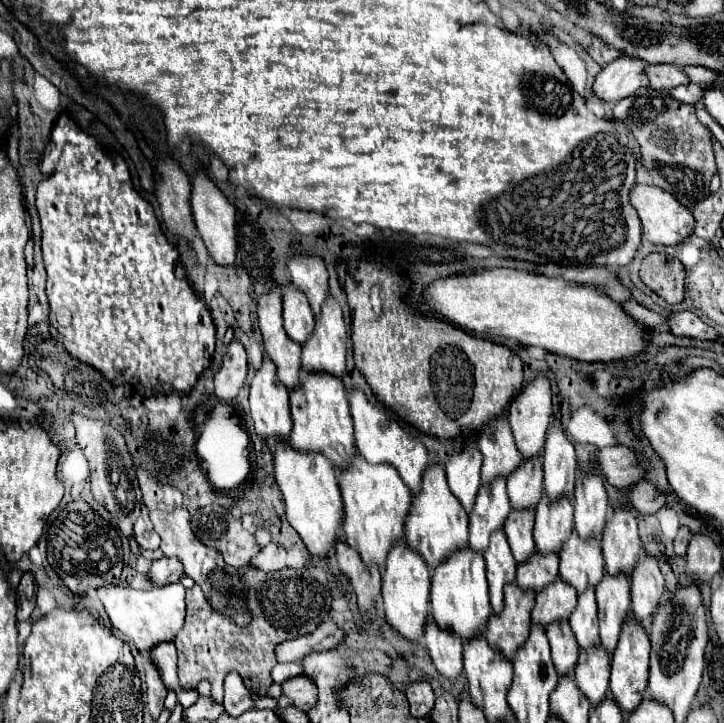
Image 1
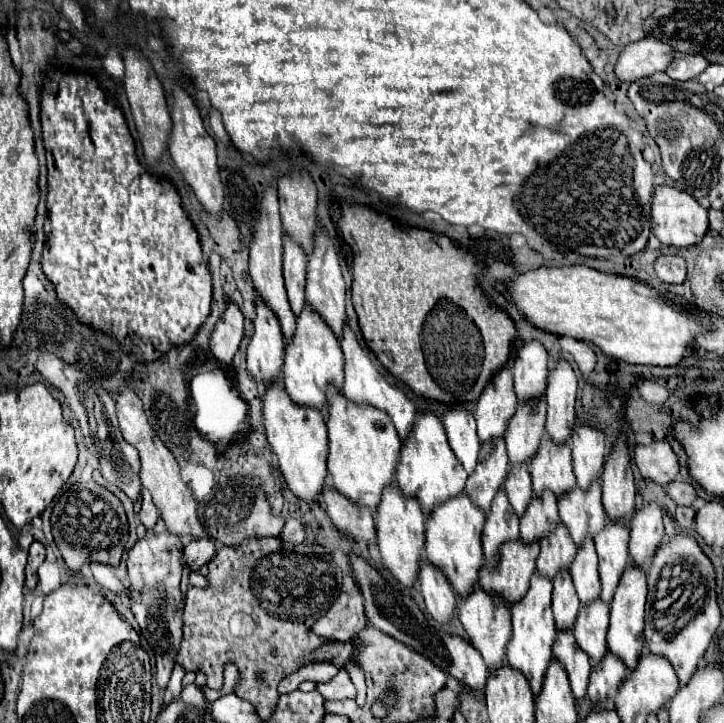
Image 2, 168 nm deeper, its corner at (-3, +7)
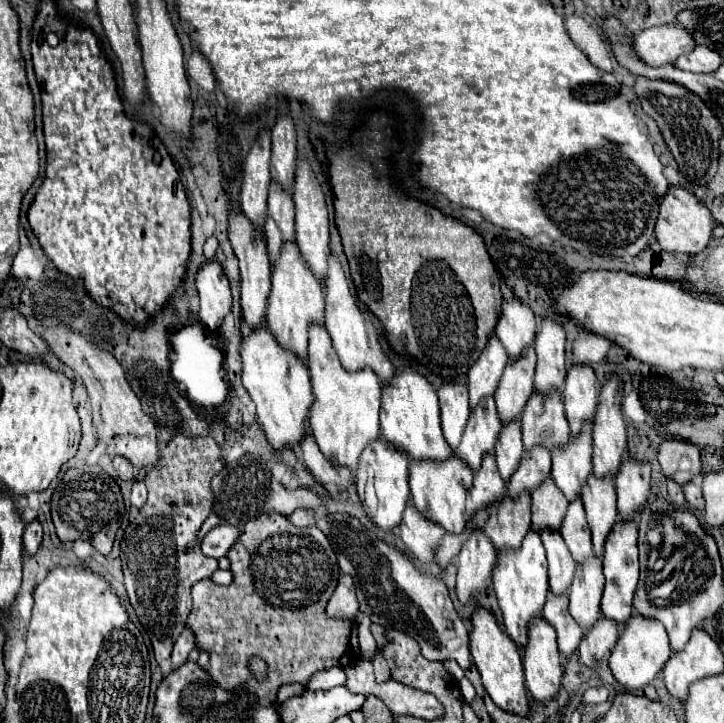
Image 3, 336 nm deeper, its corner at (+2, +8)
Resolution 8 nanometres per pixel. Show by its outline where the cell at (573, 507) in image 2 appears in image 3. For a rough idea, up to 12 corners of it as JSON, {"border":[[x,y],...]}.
{"border":[[591,425],[551,453],[551,475],[569,501],[593,469]]}

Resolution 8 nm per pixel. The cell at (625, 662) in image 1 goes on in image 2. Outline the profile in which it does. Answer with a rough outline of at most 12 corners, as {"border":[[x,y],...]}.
{"border":[[628,566],[610,606],[608,650],[632,672],[644,652],[646,574]]}

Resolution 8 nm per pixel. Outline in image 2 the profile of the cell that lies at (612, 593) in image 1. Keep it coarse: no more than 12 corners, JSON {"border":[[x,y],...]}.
{"border":[[606,520],[594,538],[600,600],[612,604],[630,564],[628,526]]}

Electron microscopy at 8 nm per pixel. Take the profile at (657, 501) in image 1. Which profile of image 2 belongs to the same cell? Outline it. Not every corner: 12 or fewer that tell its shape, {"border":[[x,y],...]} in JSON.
{"border":[[674,480],[666,496],[678,506],[692,506],[696,490],[688,482]]}

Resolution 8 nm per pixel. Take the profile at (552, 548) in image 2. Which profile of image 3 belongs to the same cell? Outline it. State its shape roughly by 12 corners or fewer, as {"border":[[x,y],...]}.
{"border":[[551,475],[531,493],[531,527],[559,529],[567,511]]}

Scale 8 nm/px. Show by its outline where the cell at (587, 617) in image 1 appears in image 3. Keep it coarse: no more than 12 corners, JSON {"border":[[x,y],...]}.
{"border":[[579,497],[559,529],[577,563],[593,555],[591,531]]}

